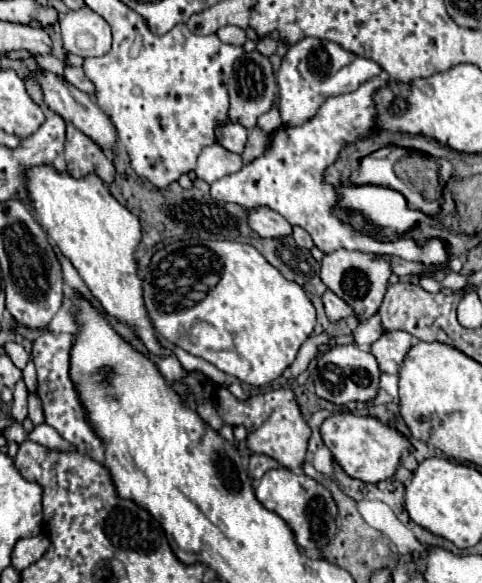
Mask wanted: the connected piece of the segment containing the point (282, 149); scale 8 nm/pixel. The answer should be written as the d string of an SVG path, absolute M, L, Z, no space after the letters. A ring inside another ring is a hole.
M374 77L362 83L352 93L328 97L318 109L318 113L312 119L308 119L304 125L298 127L280 125L272 133L270 147L266 149L264 155L246 163L240 171L230 173L212 183L212 197L218 201L236 203L240 207L266 205L278 211L290 225L298 225L306 229L322 253L332 253L342 247L348 251L362 251L362 253L376 253L376 255L390 253L406 261L418 261L424 265L448 261L446 245L440 239L430 239L424 247L416 245L412 239L406 237L400 237L398 243L378 243L372 237L372 233L376 233L374 227L366 225L366 229L354 231L348 223L342 223L332 213L332 205L336 203L336 193L332 185L326 185L322 181L322 173L326 167L330 167L336 161L344 145L358 141L360 137L366 137L368 133L376 131L374 127L376 109L372 109L372 93L380 85L386 85L386 81Z

